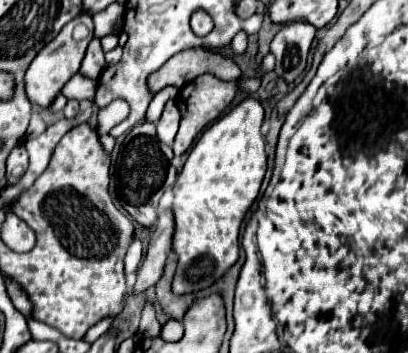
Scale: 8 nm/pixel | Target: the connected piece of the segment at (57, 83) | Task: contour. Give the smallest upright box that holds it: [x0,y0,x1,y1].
[25,23,91,109]

